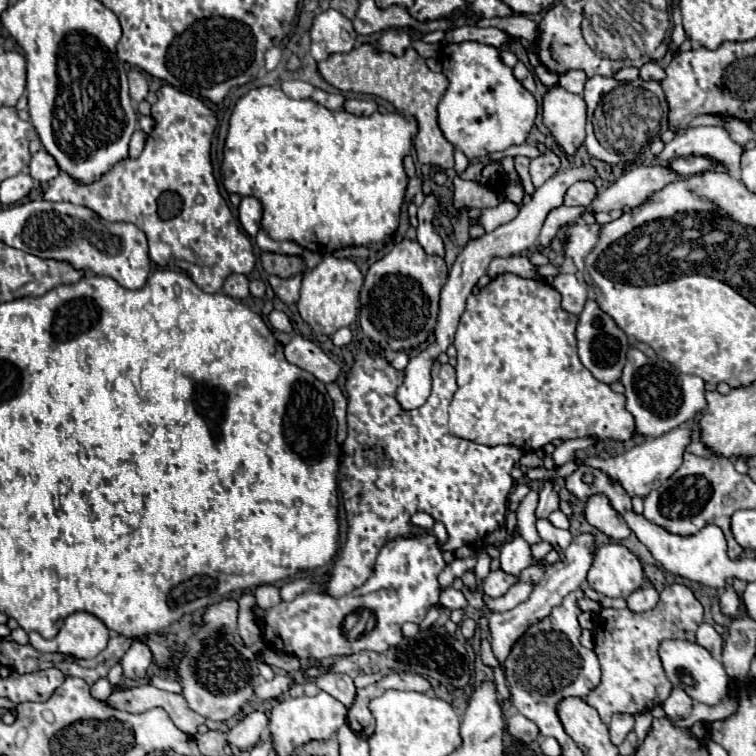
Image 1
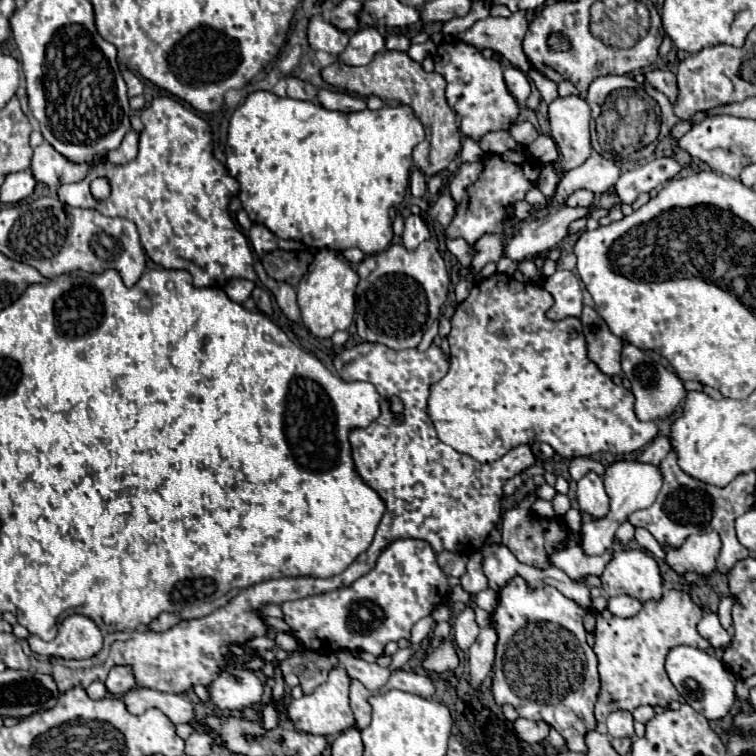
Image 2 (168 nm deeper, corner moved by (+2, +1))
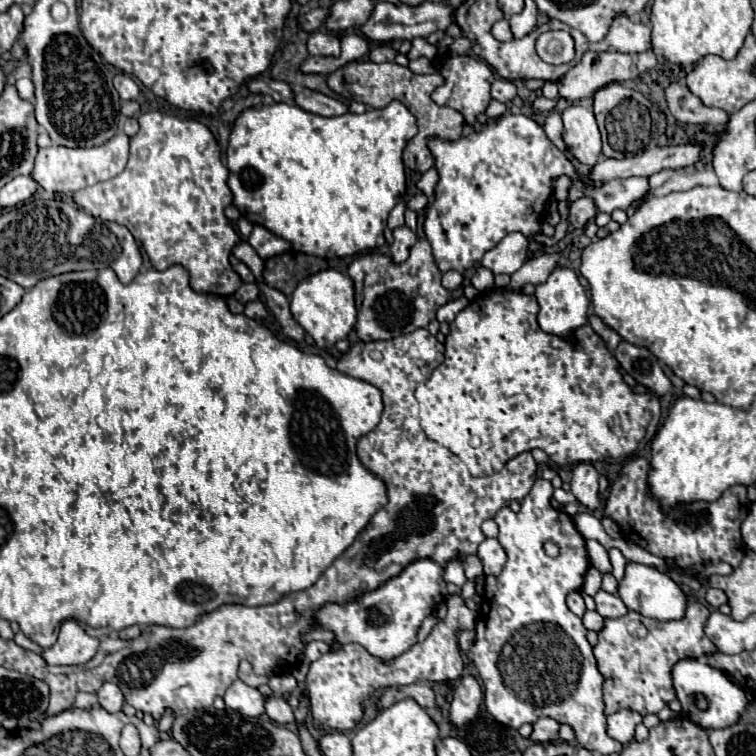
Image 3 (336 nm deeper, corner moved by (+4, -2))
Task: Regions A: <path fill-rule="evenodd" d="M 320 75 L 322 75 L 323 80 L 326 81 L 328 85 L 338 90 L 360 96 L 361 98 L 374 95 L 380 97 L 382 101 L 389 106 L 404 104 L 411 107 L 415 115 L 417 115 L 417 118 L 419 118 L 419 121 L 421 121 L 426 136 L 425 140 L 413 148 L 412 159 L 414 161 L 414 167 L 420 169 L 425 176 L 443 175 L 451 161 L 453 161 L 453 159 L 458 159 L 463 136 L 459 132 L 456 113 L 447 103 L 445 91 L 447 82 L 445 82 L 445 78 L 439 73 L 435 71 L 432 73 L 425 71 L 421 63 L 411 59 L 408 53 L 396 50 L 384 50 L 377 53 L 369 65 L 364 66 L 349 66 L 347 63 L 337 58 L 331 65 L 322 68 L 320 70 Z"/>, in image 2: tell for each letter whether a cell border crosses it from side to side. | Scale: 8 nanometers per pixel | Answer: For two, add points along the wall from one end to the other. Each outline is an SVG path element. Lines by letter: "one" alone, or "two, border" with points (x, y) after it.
A: one

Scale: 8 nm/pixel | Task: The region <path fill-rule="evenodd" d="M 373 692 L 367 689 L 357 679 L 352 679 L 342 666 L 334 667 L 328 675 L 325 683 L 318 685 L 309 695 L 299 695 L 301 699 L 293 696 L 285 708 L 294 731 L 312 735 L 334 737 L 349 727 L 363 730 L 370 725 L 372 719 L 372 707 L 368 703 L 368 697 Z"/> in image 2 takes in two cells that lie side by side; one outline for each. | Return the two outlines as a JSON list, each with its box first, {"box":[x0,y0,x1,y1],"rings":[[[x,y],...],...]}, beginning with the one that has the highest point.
[{"box":[282,666,356,737],"rings":[[[342,666],[334,667],[328,675],[325,683],[318,685],[309,695],[299,695],[301,699],[293,696],[291,701],[282,708],[285,708],[291,723],[289,725],[294,731],[312,735],[334,737],[338,733],[349,727],[356,726],[355,717],[350,706],[350,681],[352,678],[348,675]]]},{"box":[350,679,373,730],"rings":[[[357,679],[350,681],[350,706],[355,717],[356,728],[363,730],[370,725],[372,719],[372,707],[368,703],[368,697],[373,692],[367,689],[363,683]]]}]

